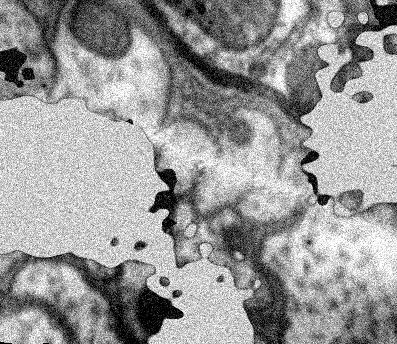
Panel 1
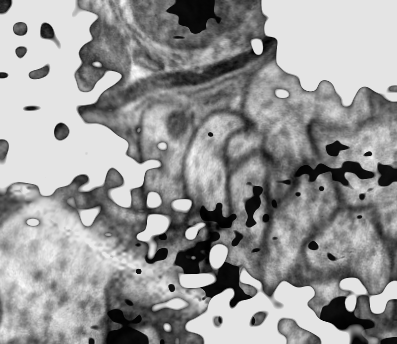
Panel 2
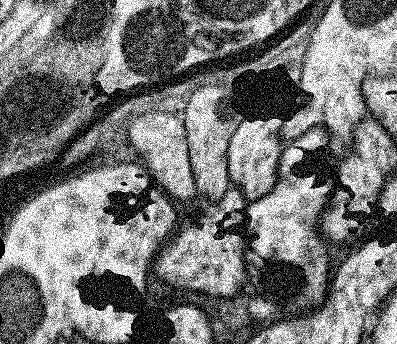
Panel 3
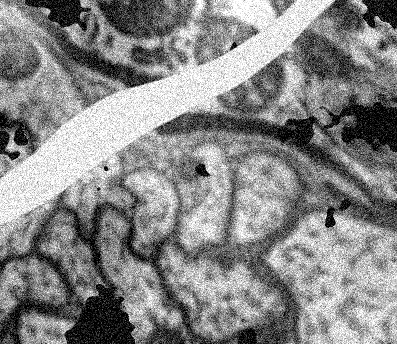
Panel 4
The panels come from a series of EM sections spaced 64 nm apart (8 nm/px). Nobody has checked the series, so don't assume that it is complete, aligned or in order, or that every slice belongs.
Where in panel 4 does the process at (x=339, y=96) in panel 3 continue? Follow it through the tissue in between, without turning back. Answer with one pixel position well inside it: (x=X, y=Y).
(x=45, y=102)

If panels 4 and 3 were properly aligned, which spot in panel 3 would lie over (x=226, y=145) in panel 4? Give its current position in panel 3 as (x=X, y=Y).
(x=184, y=96)

